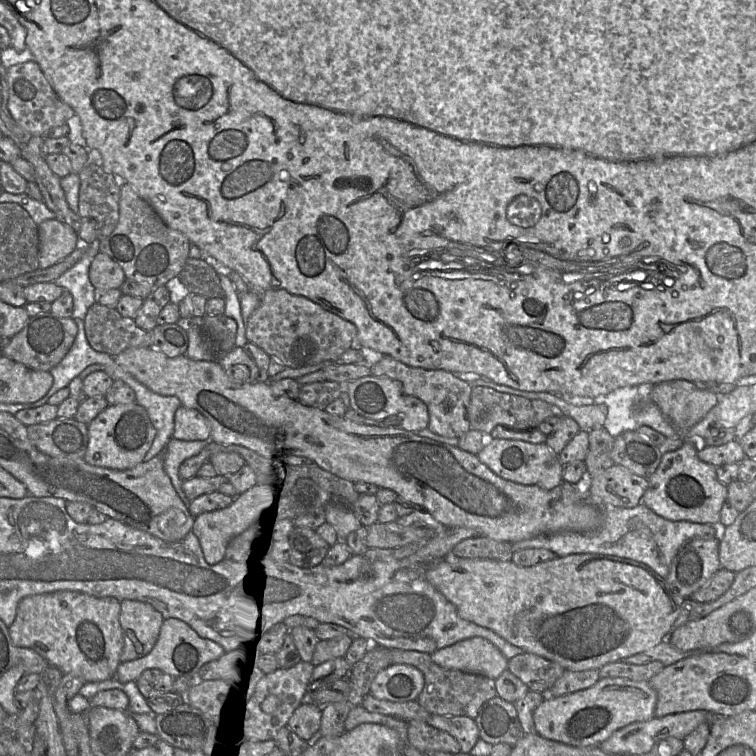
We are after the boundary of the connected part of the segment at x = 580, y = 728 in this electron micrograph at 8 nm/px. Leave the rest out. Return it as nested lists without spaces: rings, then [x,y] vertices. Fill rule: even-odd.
[[[600,678],[593,686],[556,698],[544,698],[534,710],[536,733],[572,746],[599,746],[616,730],[653,717],[657,692],[646,680]]]

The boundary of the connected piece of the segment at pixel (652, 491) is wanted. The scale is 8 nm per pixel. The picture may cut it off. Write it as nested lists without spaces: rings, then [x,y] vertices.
[[[687,439],[677,450],[664,453],[656,471],[648,478],[642,503],[670,521],[720,525],[720,511],[727,501],[727,486],[717,479],[717,467],[698,458],[698,449],[699,441]]]

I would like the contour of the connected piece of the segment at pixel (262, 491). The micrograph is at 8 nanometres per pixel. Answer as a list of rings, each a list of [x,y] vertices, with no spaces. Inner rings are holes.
[[[256,483],[245,492],[235,496],[228,506],[195,516],[191,532],[200,542],[205,561],[215,564],[225,559],[225,549],[230,539],[244,530],[271,505],[273,505],[272,496],[269,490]]]

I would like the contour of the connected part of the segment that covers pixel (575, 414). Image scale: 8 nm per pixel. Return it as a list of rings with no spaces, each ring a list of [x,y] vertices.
[[[537,392],[538,399],[543,400],[556,410],[560,416],[568,416],[576,421],[580,430],[590,431],[601,428],[607,416],[607,406],[601,401],[586,405],[575,405],[564,397],[550,392]]]

